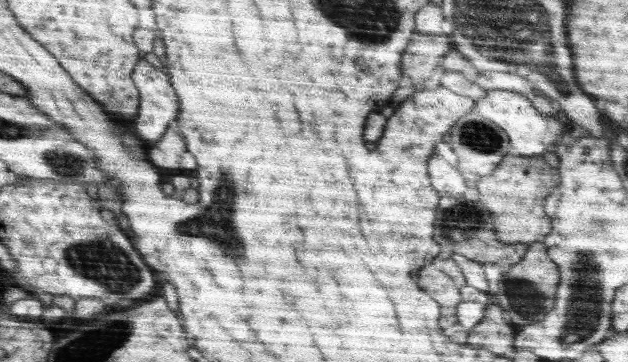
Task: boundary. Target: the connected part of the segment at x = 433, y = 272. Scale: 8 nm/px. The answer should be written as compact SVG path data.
M427 265L427 269L421 269L419 273L419 285L443 305L443 327L453 325L456 307L462 302L459 288L455 285L453 278L445 271L441 271L437 265Z

